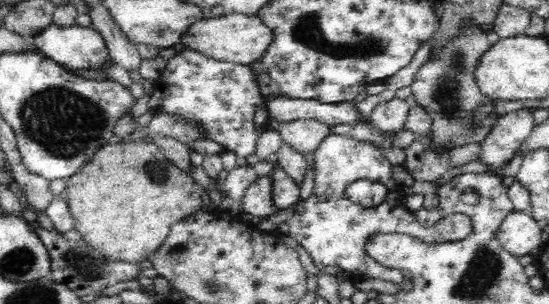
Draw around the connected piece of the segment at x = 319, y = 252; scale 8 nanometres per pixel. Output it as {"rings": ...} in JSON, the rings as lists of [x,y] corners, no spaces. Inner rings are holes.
{"rings":[[[331,133],[313,153],[314,188],[312,195],[298,202],[293,216],[286,221],[289,235],[295,238],[309,254],[318,269],[335,265],[341,271],[361,274],[365,278],[380,278],[393,284],[412,280],[405,269],[391,269],[379,264],[368,255],[368,240],[375,235],[406,234],[429,243],[445,243],[463,240],[472,231],[471,219],[457,213],[446,216],[433,226],[425,228],[419,224],[414,213],[407,210],[397,192],[397,182],[391,177],[389,160],[375,145],[348,136]],[[356,180],[372,180],[387,187],[386,199],[373,208],[363,208],[352,203],[346,195],[346,188]]]}

